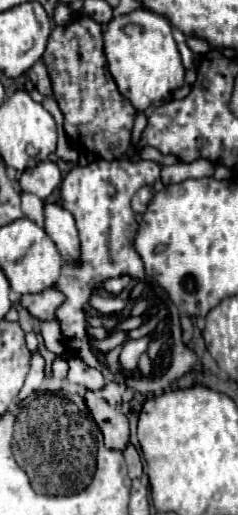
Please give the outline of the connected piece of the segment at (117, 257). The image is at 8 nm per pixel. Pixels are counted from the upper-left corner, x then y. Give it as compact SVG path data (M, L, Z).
M95 160L89 166L75 166L61 184L61 206L75 216L79 240L81 240L81 256L79 262L65 262L61 268L61 278L55 288L65 294L65 302L57 308L57 320L67 344L67 350L75 356L81 356L85 364L93 368L93 348L87 336L85 322L85 306L93 294L93 290L115 276L129 274L133 278L143 278L143 262L133 248L133 238L137 232L135 214L129 206L127 198L143 186L153 184L159 178L161 166L153 160Z

